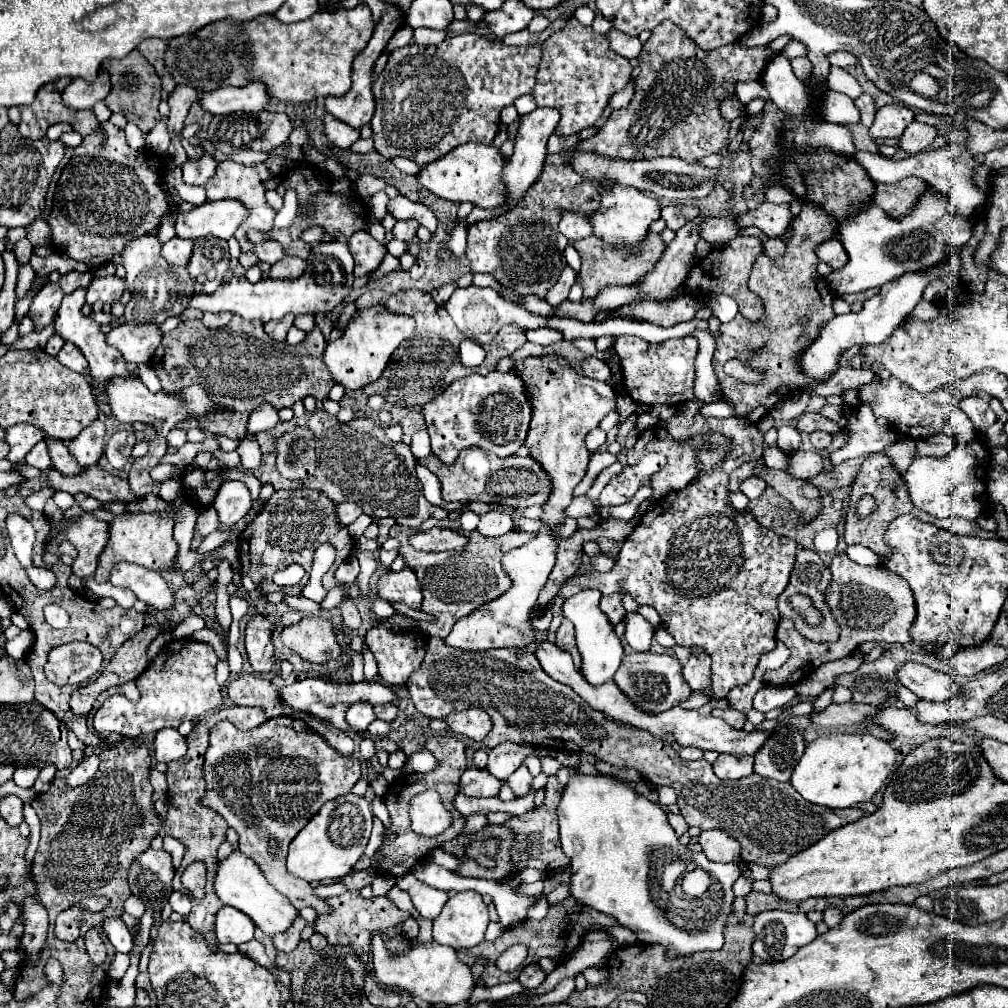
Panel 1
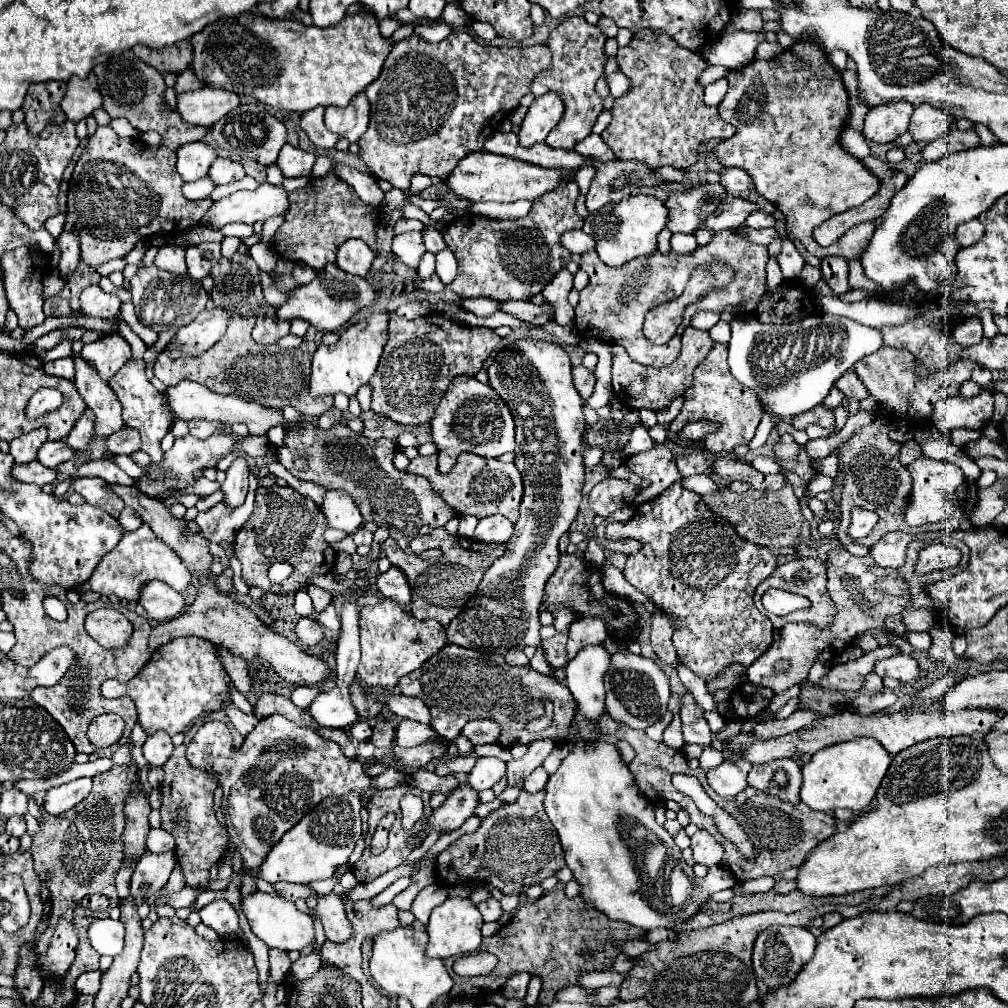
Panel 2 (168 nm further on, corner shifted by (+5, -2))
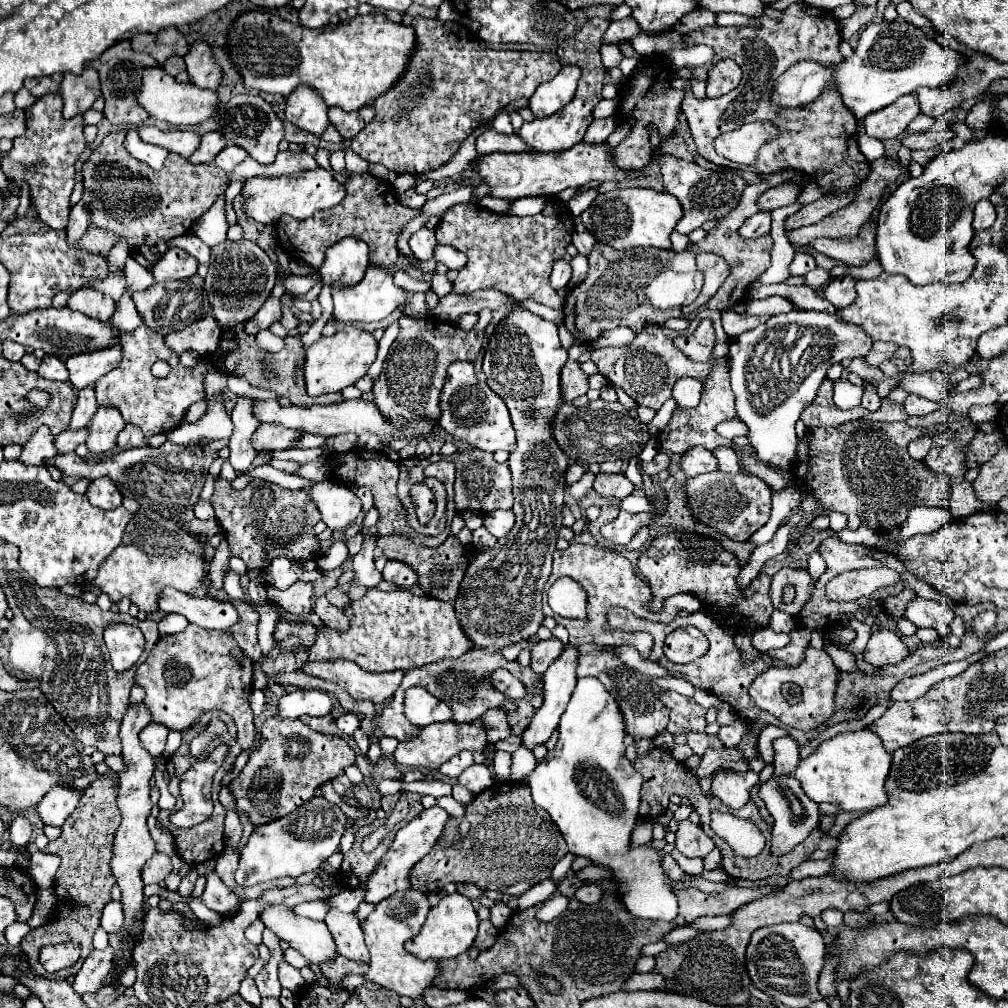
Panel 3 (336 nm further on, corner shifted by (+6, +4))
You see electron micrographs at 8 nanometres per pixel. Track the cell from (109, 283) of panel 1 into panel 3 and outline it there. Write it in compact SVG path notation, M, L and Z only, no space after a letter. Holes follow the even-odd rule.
M80 288L80 292L72 292L68 300L68 308L78 310L96 320L110 320L116 306L110 296L92 288Z

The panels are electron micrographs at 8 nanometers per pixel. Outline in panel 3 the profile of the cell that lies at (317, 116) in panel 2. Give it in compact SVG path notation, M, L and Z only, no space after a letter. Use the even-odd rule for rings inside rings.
M300 86L296 92L292 92L292 96L286 98L286 120L314 136L322 136L328 128L330 122L326 112L328 106L324 100L308 86Z

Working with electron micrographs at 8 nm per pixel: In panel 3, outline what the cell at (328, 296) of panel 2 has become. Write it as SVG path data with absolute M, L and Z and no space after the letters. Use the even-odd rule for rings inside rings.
M370 266L364 274L364 278L360 280L360 284L354 284L352 288L340 288L340 290L332 290L332 300L334 300L334 320L336 322L380 322L384 320L388 314L392 314L398 304L404 304L404 314L410 318L426 318L428 310L426 310L426 302L424 302L426 294L424 292L404 292L402 288L398 288L392 280L392 274L380 266Z

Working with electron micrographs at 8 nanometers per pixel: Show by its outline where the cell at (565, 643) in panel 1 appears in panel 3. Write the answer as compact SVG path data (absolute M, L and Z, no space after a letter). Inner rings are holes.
M550 638L550 640L538 640L532 648L532 664L530 668L538 674L544 674L548 670L548 666L562 654L564 644L558 638Z

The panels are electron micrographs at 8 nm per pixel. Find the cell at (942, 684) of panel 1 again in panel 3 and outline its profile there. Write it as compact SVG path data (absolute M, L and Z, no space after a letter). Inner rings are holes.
M876 630L870 640L868 646L864 650L864 660L872 666L890 666L890 664L898 664L902 662L906 656L910 654L908 646L900 640L900 636L892 630Z

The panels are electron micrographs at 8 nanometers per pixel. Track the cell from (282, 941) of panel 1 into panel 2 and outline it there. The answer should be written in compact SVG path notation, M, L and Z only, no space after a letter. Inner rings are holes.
M271 948L269 950L269 960L271 960L271 980L275 984L283 984L285 974L289 972L289 966L291 966L291 960L289 960L287 952Z

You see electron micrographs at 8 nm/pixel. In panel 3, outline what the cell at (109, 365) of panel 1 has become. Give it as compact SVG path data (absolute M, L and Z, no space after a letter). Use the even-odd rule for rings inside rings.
M100 406L88 428L86 446L94 454L104 454L116 446L116 436L124 428L124 418L112 406Z

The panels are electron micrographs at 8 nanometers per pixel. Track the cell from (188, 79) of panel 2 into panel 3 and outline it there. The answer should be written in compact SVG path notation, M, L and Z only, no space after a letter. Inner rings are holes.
M194 42L188 54L184 56L184 62L186 62L188 80L192 84L196 84L198 88L206 88L206 90L218 90L222 72L218 64L214 62L212 52L206 42Z

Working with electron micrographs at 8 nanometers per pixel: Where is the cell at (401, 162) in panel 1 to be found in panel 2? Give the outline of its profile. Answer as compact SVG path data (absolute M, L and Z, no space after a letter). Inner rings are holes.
M415 174L415 176L413 176L413 184L411 184L411 192L413 192L413 194L421 194L421 192L427 190L431 184L433 184L433 180L431 180L429 176L423 176L423 174L417 176L417 174Z

